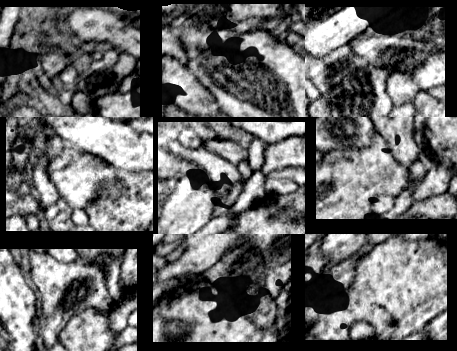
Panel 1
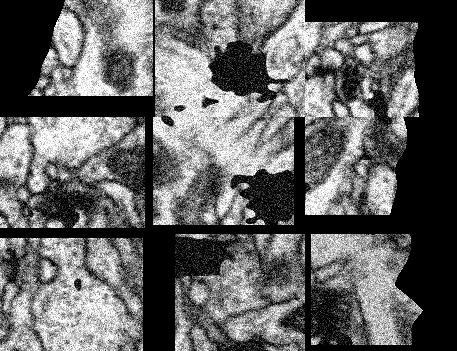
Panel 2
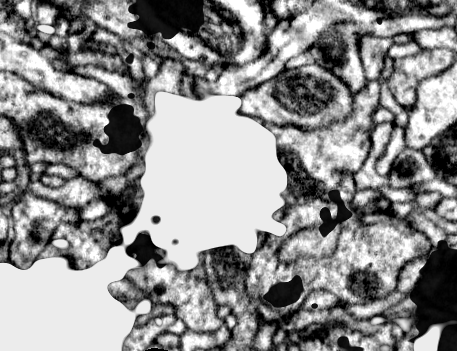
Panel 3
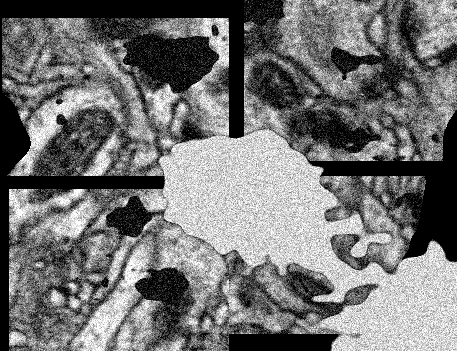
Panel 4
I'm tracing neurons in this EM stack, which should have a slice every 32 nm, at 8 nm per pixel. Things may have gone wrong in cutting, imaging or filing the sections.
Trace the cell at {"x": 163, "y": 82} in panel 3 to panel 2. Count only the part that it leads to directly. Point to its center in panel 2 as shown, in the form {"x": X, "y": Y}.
{"x": 189, "y": 69}

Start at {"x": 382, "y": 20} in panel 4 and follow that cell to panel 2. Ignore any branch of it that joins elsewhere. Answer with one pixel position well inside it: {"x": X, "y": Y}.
{"x": 48, "y": 270}

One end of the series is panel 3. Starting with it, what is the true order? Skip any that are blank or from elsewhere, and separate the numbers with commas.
3, 4, 1, 2

